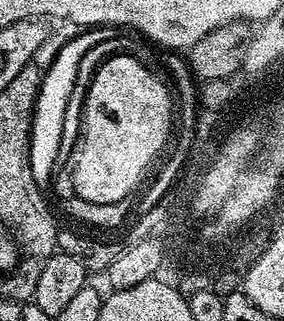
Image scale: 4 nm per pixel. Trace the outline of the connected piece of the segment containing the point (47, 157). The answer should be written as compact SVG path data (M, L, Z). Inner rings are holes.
M98 26L76 32L72 39L56 54L56 59L44 70L44 79L38 92L36 111L32 117L32 139L30 140L30 168L34 172L34 180L42 187L47 187L53 180L57 169L56 157L60 154L60 145L64 142L64 125L68 122L68 105L72 102L72 93L76 90L76 77L80 74L80 65L84 57L99 42L108 42L114 34L113 27Z

